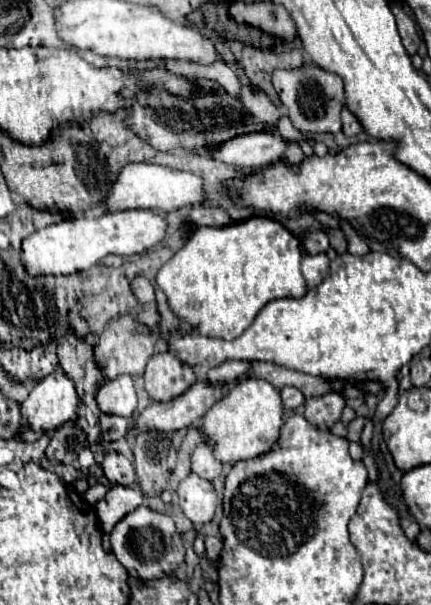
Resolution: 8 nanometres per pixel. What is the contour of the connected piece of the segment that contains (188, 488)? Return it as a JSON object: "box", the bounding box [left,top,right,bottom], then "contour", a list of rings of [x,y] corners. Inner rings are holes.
{"box":[176,473,218,527],"contour":[[[190,473],[178,485],[176,493],[178,493],[178,505],[196,527],[212,521],[218,505],[218,497],[210,481],[204,481],[196,473]]]}

